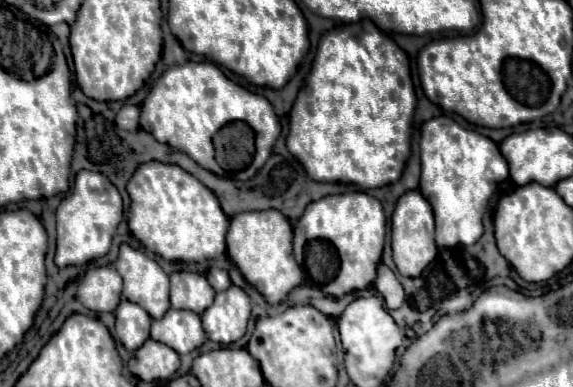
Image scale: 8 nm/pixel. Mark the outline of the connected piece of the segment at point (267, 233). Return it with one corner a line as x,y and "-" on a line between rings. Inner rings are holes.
275,210
267,212
241,212
231,218
227,232
227,252
245,280
253,284
269,304
279,304
289,290
303,282
303,270
293,258
293,230
289,220

